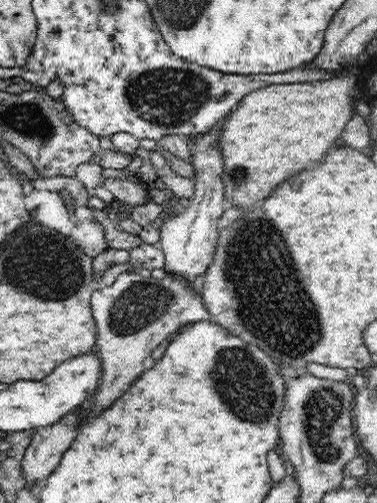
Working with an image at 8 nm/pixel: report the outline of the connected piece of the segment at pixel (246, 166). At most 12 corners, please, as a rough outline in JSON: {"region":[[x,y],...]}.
{"region":[[353,72],[248,93],[222,121],[226,207],[322,161]]}

